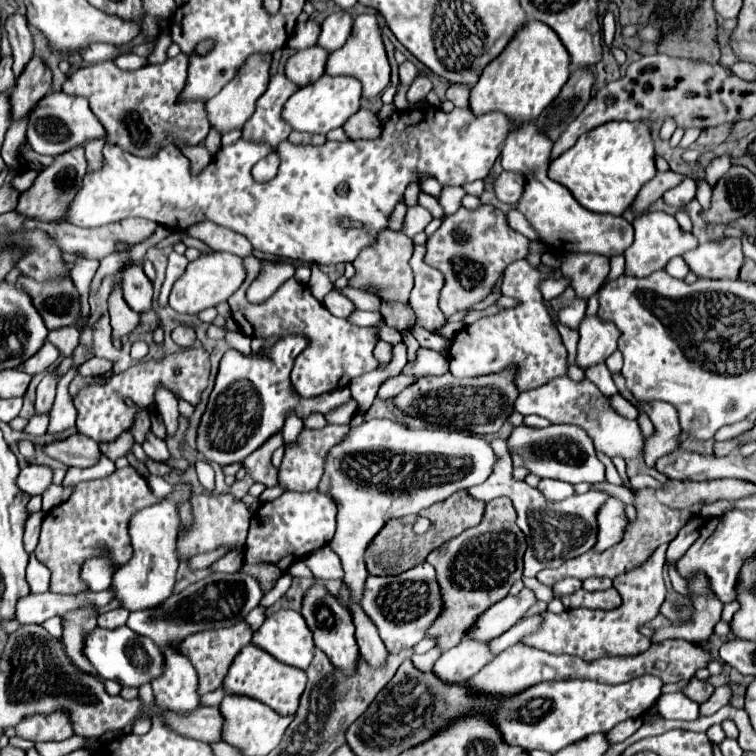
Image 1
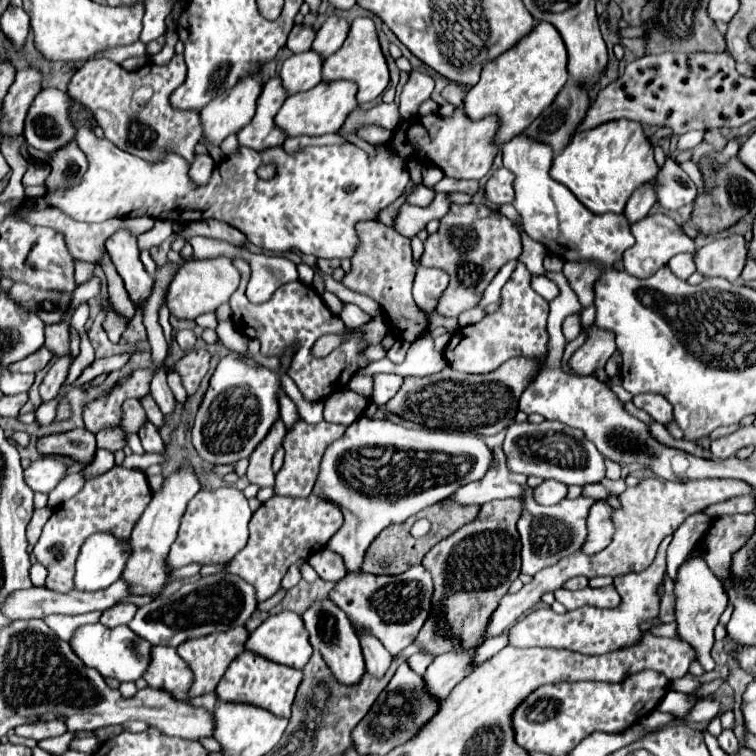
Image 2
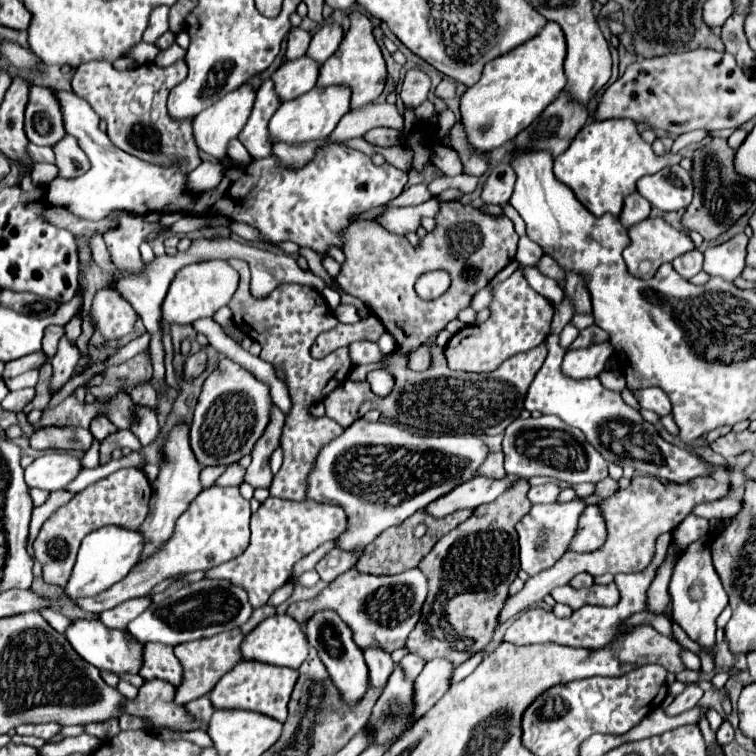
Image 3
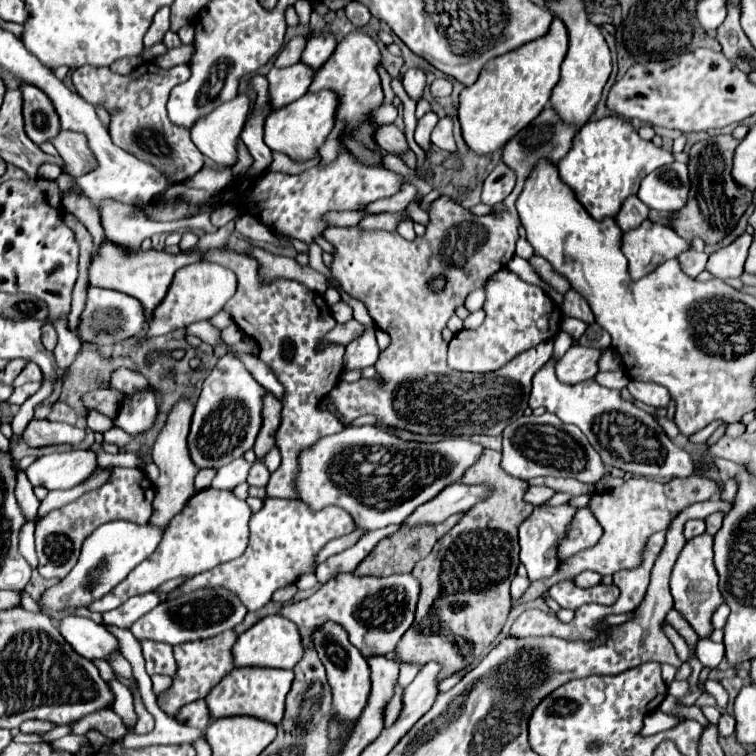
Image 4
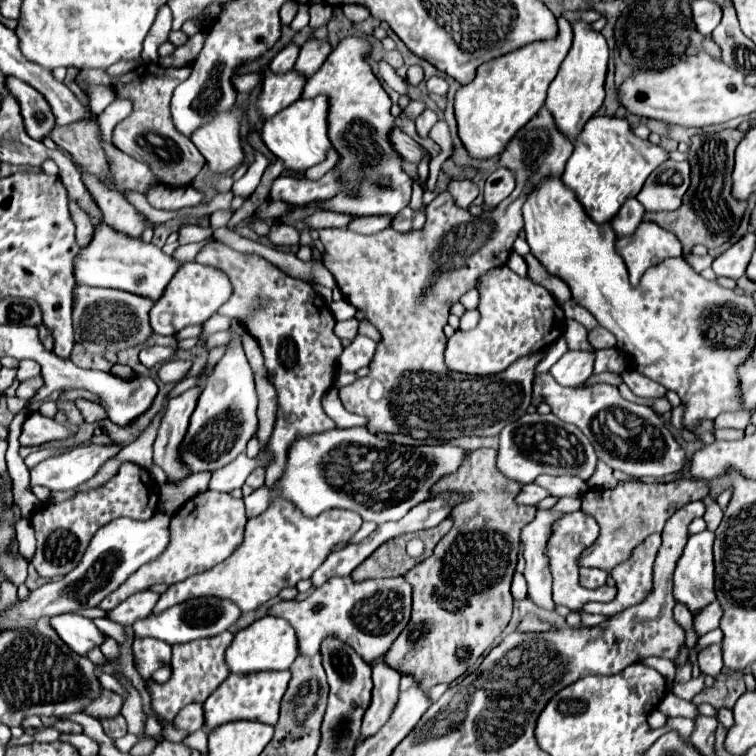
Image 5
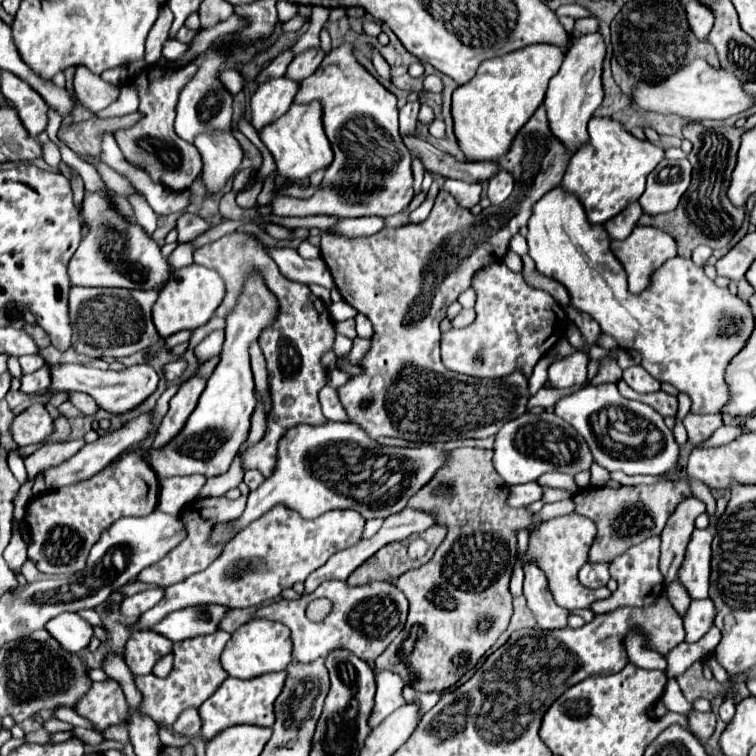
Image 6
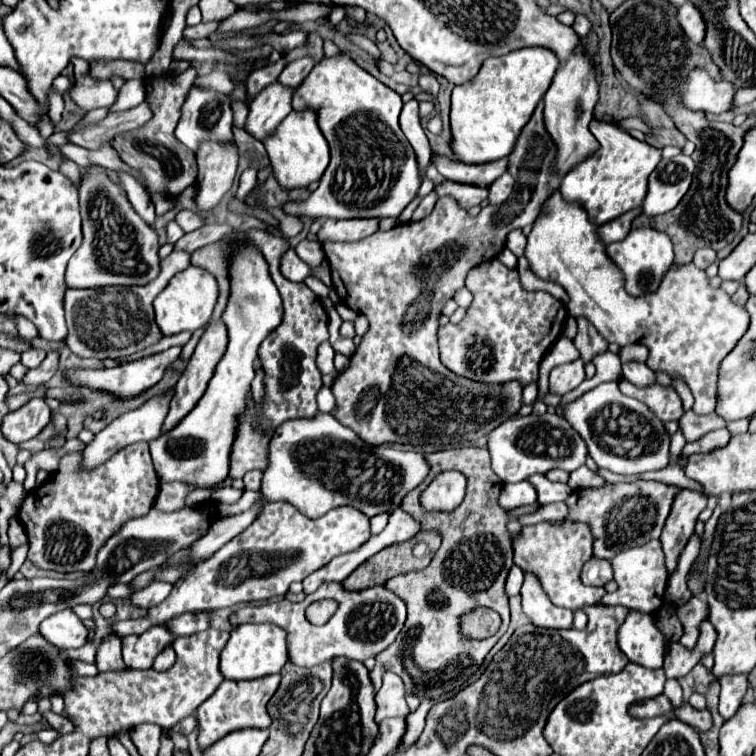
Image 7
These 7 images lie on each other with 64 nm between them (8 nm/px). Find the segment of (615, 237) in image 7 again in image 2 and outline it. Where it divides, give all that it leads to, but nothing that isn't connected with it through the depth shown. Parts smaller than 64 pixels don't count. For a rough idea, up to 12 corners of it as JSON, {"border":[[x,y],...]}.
{"border":[[654,184],[640,186],[626,204],[626,218],[638,222],[656,204]]}

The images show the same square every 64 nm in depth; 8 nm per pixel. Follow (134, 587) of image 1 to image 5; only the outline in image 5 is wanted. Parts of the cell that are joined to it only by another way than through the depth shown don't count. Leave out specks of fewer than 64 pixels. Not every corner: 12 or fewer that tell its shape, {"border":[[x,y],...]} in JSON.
{"border":[[196,386],[168,400],[154,442],[154,464],[168,482],[192,474],[180,444],[196,408]]}

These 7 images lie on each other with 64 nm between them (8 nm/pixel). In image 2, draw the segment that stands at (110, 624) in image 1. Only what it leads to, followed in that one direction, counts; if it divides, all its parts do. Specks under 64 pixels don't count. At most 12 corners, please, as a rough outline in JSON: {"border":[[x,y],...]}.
{"border":[[116,604],[102,612],[106,628],[128,624],[136,604]]}

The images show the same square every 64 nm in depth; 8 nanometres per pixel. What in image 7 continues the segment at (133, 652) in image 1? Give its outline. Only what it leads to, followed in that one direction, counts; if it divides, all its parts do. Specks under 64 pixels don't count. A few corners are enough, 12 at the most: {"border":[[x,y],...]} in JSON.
{"border":[[72,610],[40,624],[40,634],[60,650],[80,648],[88,628]]}

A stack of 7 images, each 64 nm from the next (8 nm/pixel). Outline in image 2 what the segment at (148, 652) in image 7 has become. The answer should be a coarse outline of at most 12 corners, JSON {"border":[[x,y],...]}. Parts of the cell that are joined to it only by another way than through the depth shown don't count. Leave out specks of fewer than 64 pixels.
{"border":[[154,646],[150,688],[190,702],[192,668],[176,648]]}

